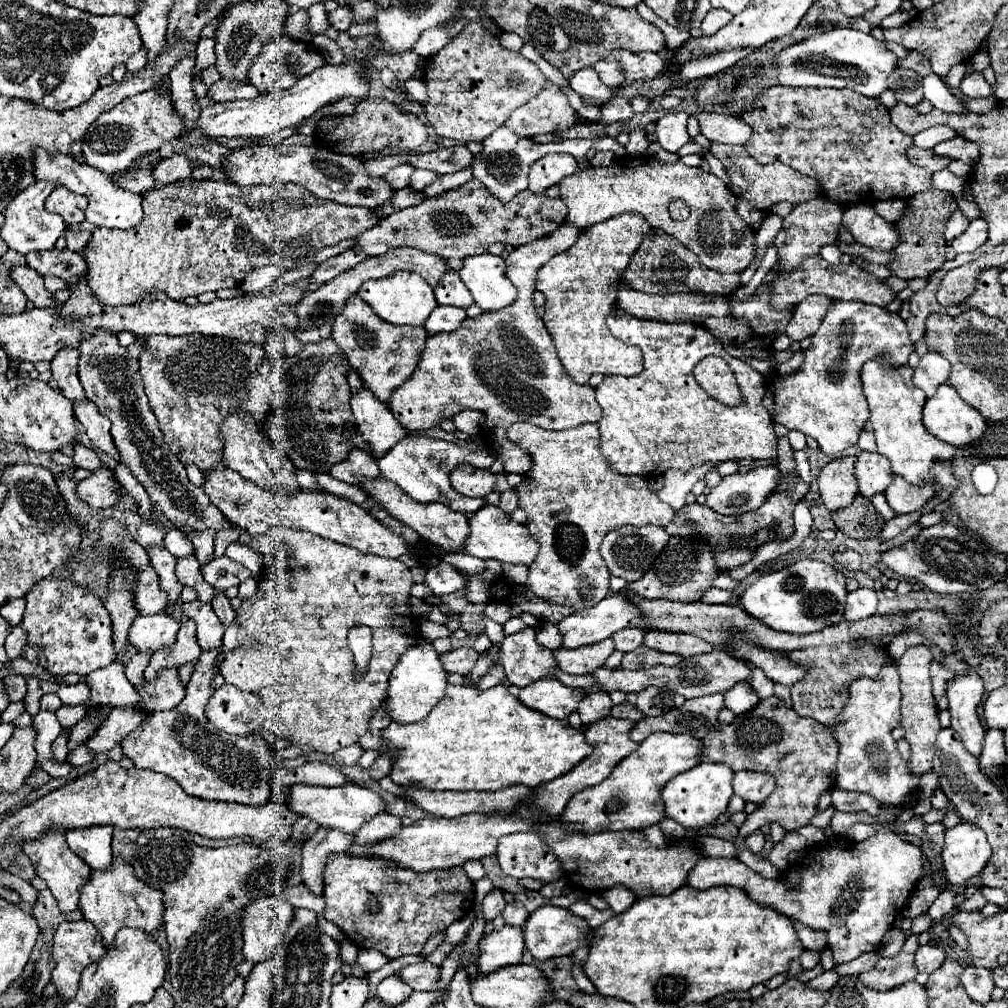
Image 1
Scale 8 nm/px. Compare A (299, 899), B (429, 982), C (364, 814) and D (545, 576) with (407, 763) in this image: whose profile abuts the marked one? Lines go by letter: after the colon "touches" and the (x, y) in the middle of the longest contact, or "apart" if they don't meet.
A: apart
B: apart
C: apart
D: apart

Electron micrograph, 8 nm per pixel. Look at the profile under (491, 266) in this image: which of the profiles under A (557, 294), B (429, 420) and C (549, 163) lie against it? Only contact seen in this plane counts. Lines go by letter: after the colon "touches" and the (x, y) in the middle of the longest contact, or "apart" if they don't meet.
A: apart
B: touches (513, 286)
C: apart

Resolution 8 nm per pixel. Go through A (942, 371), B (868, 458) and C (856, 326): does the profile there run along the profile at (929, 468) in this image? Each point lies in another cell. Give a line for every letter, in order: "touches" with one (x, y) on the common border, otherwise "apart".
A: touches (917, 386)
B: touches (887, 460)
C: touches (862, 382)

